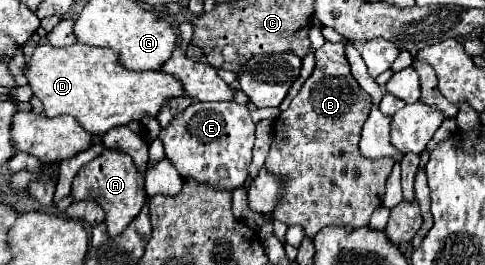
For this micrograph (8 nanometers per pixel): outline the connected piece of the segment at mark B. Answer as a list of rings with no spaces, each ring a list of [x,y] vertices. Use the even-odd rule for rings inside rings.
[[[325,42],[315,50],[317,66],[291,106],[275,120],[275,136],[265,168],[287,182],[273,218],[291,226],[299,224],[307,238],[325,226],[361,228],[369,224],[375,208],[383,204],[385,180],[393,158],[369,160],[359,152],[361,128],[371,110],[371,96],[351,76],[345,42]]]

